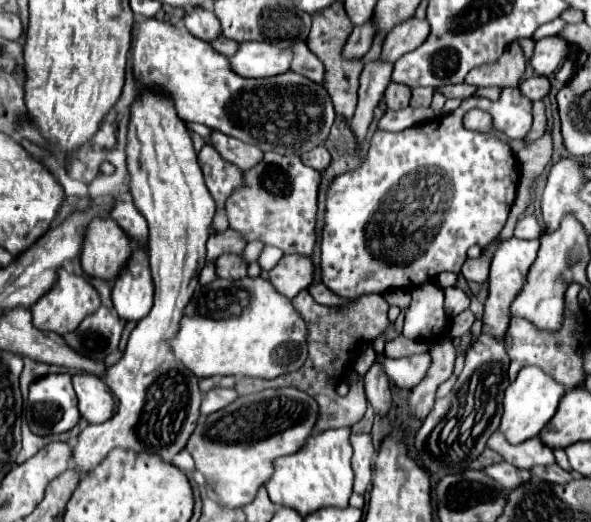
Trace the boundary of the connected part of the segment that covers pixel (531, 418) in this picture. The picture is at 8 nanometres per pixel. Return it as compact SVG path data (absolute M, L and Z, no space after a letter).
M536 366L522 368L518 372L518 378L506 388L506 394L504 394L504 414L502 414L502 422L500 422L498 430L512 444L520 444L520 442L526 442L526 440L538 436L540 430L554 416L554 412L558 408L558 402L564 396L564 392L566 392L566 388L562 384L554 382L540 368L536 368Z

